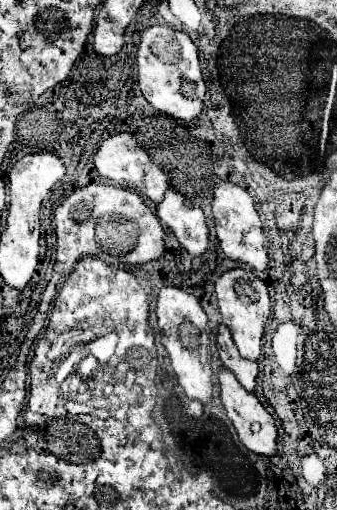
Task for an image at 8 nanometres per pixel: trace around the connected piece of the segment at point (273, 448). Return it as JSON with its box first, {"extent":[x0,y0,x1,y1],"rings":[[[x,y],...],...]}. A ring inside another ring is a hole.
{"extent":[219,369,277,457],"rings":[[[219,369],[219,385],[221,385],[221,401],[225,405],[225,411],[229,415],[229,419],[233,421],[233,427],[239,433],[241,443],[257,453],[257,455],[265,455],[265,457],[273,457],[277,453],[277,427],[275,427],[275,419],[271,417],[271,413],[259,403],[259,399],[249,393],[229,369]]]}

